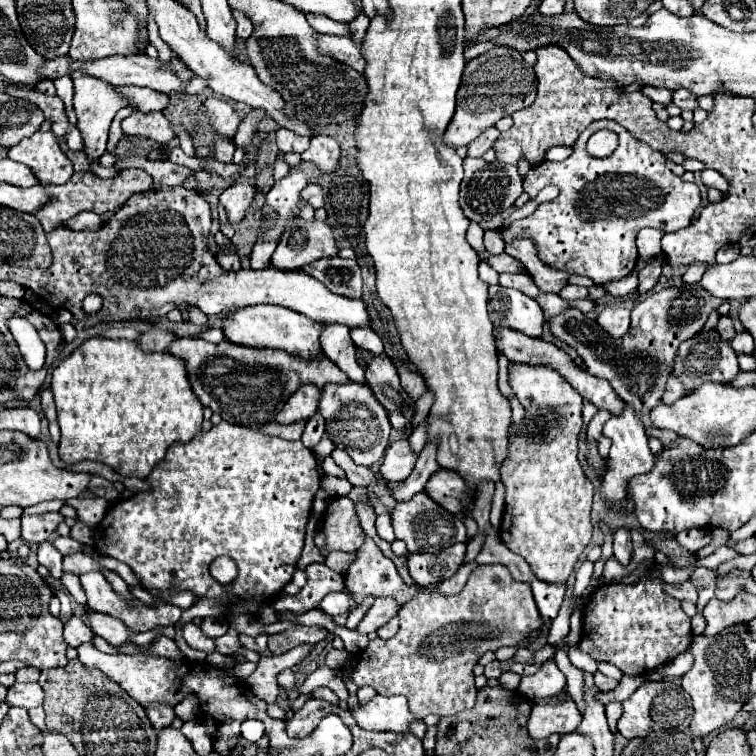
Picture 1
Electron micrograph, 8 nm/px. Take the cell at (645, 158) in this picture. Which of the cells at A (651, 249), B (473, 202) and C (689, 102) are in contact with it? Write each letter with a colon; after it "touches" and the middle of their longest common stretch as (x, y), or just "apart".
A: touches (638, 232)
B: touches (522, 186)
C: apart

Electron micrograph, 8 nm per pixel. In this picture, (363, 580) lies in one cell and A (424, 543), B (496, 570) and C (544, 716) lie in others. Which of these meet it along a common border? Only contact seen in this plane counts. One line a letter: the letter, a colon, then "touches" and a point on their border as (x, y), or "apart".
A: apart
B: touches (411, 598)
C: apart

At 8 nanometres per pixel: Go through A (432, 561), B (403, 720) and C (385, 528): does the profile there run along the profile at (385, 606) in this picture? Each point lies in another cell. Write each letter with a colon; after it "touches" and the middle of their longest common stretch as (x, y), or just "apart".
A: apart
B: apart
C: apart

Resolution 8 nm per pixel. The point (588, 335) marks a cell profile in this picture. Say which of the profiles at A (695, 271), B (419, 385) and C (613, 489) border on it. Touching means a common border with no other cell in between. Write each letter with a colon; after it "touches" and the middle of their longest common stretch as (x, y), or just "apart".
A: touches (690, 283)
B: apart
C: touches (638, 417)

